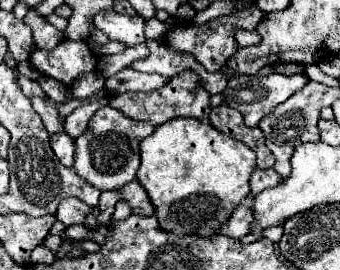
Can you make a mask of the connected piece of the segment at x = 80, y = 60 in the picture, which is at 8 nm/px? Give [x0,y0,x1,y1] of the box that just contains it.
[29,40,97,86]

